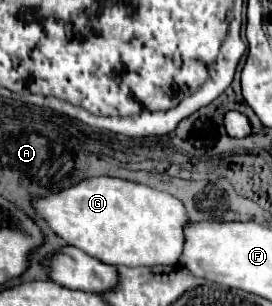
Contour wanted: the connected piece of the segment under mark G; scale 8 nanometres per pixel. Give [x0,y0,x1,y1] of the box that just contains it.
[30,177,188,267]

